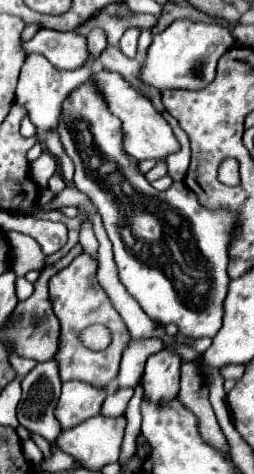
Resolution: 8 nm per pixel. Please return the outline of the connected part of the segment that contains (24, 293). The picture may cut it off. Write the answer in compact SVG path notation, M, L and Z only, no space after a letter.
M18 278L16 280L16 296L18 296L18 300L30 298L32 292L34 292L34 286L26 278Z

